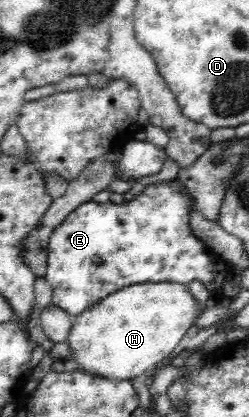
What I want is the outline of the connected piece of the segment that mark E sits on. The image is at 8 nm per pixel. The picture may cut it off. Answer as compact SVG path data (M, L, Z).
M165 181L147 186L139 196L125 205L111 201L97 203L93 200L82 203L51 231L49 237L44 279L52 288L52 304L75 317L109 294L129 285L174 282L187 286L187 283L197 279L211 291L217 291L225 277L221 271L217 271L217 263L221 263L222 259L207 251L203 242L192 235L189 226L191 205L193 201L189 197L179 195Z

